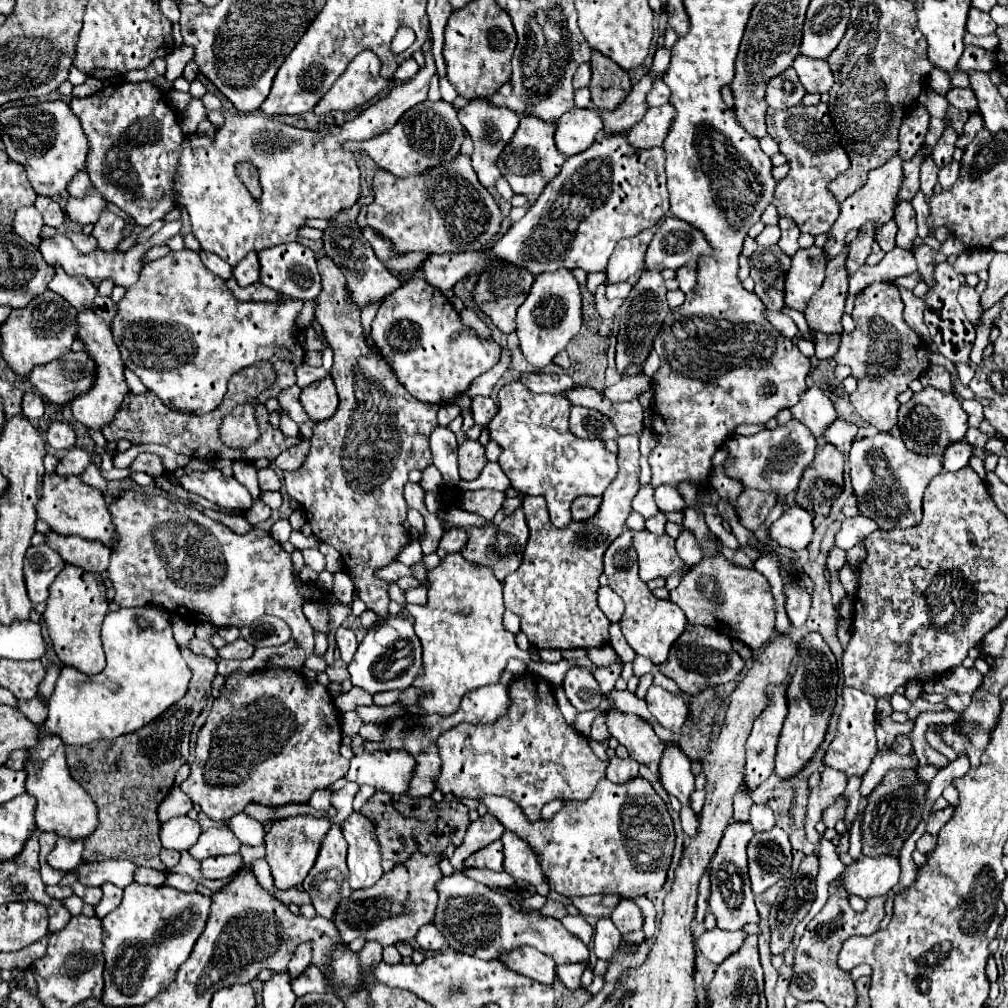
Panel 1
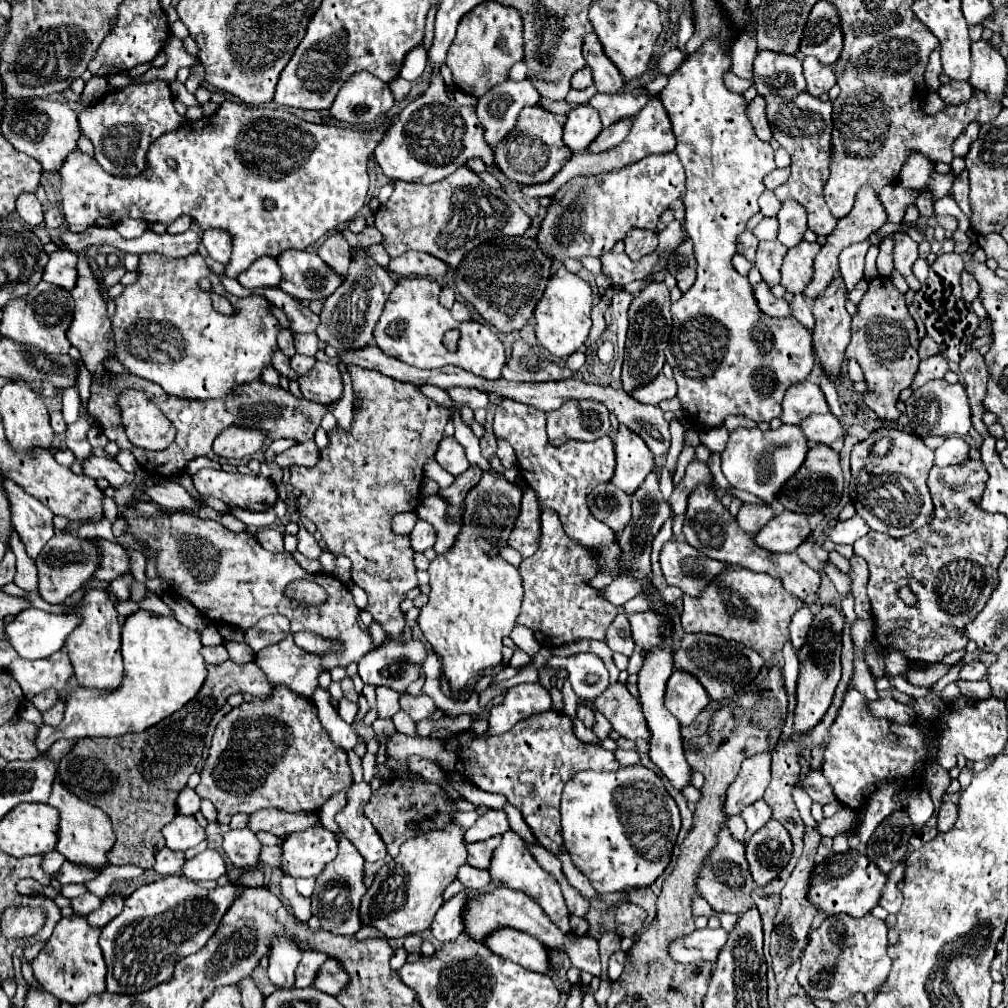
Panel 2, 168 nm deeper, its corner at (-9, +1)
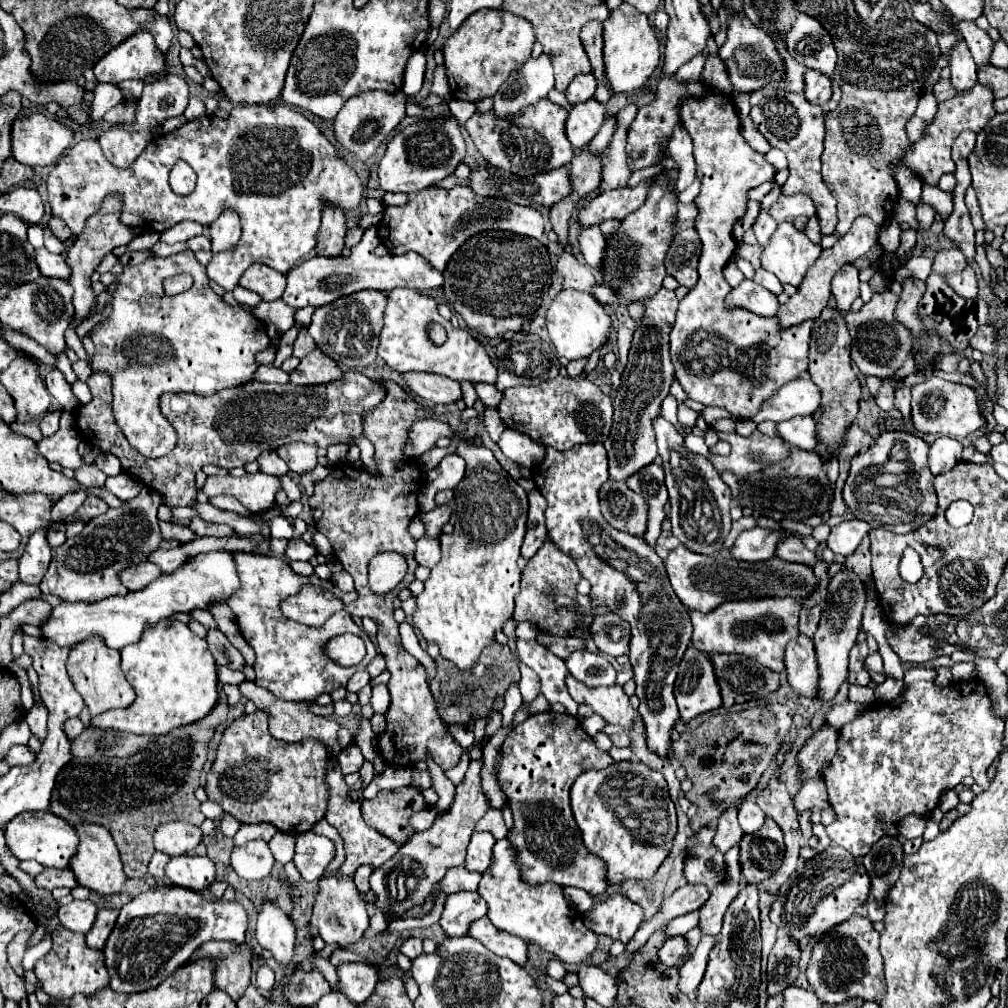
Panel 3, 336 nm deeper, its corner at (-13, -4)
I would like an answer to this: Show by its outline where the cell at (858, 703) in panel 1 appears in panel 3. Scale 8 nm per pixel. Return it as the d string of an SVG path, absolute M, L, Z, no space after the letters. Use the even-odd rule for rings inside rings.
M980 680L968 684L958 683L958 686L942 690L935 687L932 681L906 686L894 702L880 704L878 708L844 724L838 732L838 752L832 758L828 770L822 772L828 788L828 802L836 812L836 820L826 826L830 840L854 856L864 856L882 836L898 836L896 824L904 816L928 814L934 810L942 794L958 786L962 778L972 776L976 784L988 788L991 781L986 770L1000 756L1002 740L1004 720L994 714L992 700L988 698L988 692ZM878 820L884 820L886 826L880 826Z

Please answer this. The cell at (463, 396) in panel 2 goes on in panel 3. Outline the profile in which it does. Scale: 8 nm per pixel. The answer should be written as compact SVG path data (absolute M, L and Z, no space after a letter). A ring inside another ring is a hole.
M406 372L404 380L412 394L418 398L432 402L432 404L454 404L462 400L462 388L460 382L436 374L426 374L426 372Z

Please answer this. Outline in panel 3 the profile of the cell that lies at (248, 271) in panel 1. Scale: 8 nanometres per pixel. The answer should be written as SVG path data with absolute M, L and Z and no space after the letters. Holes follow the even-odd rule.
M252 264L240 278L240 286L262 296L262 300L278 300L286 288L286 276L264 266Z

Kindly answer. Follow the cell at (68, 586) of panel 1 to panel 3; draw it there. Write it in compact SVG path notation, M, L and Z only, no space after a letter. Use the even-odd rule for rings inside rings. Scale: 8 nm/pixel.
M98 634L90 636L88 640L76 644L76 648L70 650L68 674L70 674L76 690L82 694L92 716L102 714L110 708L126 708L134 700L134 690L128 684L128 680L120 668L120 650L108 648Z

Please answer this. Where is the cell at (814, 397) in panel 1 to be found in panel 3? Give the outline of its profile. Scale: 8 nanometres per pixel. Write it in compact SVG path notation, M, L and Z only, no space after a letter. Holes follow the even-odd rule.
M802 376L800 380L792 380L792 384L784 384L780 392L764 408L760 410L760 416L754 416L752 420L756 424L764 420L772 422L786 422L798 414L812 416L820 406L820 390L810 380L810 376Z

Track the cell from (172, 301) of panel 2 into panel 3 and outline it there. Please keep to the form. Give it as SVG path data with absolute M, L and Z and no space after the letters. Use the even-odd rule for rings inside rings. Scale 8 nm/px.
M178 252L168 258L150 256L146 262L136 266L126 266L118 278L118 286L112 298L112 314L102 322L94 332L92 340L96 352L92 356L92 370L108 372L112 376L112 394L114 394L114 418L122 428L128 442L146 458L160 458L176 446L176 430L170 426L166 416L160 412L160 396L168 390L172 382L194 382L194 394L212 396L220 390L240 386L252 380L258 362L254 356L270 348L270 338L266 334L264 322L250 316L240 306L230 306L218 296L208 282L206 268L196 260L194 252ZM190 274L194 284L190 290L178 296L166 296L162 282L166 276Z

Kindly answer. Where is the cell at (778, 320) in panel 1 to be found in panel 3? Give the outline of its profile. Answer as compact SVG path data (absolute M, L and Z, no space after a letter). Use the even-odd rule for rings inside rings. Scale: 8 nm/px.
M744 280L732 290L732 294L728 296L728 306L740 306L758 316L776 316L780 308L776 294L768 292L752 280Z

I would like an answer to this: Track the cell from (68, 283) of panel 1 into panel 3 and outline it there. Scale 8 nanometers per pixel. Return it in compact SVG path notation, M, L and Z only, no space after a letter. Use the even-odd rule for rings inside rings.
M46 248L36 250L36 262L46 278L60 278L60 280L70 280L72 270L66 264L66 258L62 254L50 254Z

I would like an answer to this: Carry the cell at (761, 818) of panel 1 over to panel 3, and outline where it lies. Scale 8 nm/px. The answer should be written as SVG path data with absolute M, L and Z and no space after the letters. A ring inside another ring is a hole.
M746 800L740 806L738 822L746 834L752 834L752 832L758 832L762 828L762 824L766 822L766 814L760 810L760 806L754 800Z

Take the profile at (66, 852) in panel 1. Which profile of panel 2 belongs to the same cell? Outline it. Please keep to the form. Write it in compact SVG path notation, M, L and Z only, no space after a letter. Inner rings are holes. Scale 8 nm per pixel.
M56 849L50 851L50 853L46 853L46 855L42 855L42 859L44 859L42 867L44 867L44 871L50 873L50 875L54 875L54 873L60 869L60 865L66 861L64 855L60 855Z

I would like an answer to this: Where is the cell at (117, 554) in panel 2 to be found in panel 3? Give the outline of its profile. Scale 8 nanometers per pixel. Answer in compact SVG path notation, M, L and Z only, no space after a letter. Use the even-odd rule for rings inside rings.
M142 562L142 564L138 564L138 566L128 566L128 568L124 568L122 572L120 572L120 582L128 588L128 590L132 590L132 592L136 592L136 590L140 590L140 588L146 588L152 580L156 580L160 576L160 568L156 566L156 564L152 564L152 562Z

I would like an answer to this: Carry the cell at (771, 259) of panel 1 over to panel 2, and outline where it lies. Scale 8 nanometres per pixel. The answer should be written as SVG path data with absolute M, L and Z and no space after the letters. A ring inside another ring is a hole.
M760 241L758 243L758 253L756 253L756 269L762 273L764 281L774 287L776 283L780 283L780 265L784 259L784 253L788 249L780 243L780 241Z

